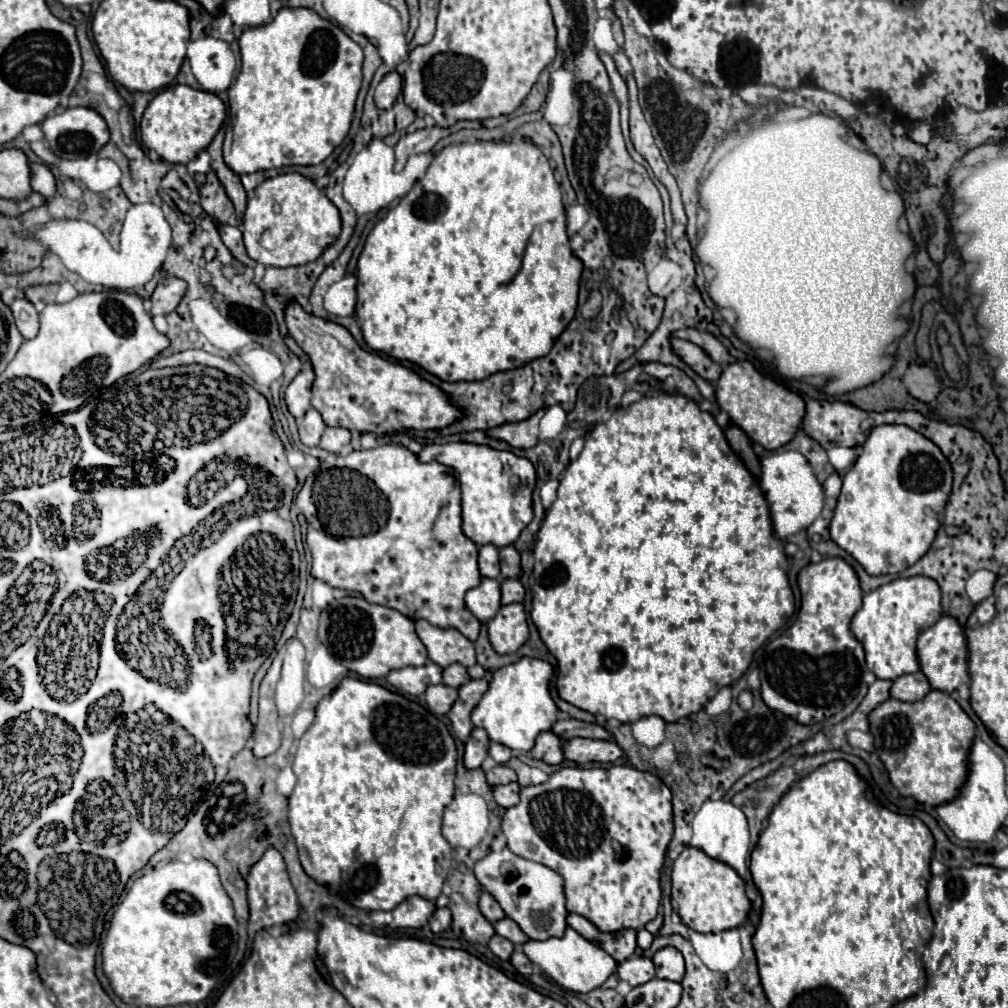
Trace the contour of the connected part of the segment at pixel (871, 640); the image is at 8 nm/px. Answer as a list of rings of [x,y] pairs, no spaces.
[[[928,576],[896,578],[874,592],[864,594],[862,608],[854,614],[850,630],[862,642],[868,668],[882,680],[896,680],[902,674],[918,672],[916,638],[942,616],[940,586]]]

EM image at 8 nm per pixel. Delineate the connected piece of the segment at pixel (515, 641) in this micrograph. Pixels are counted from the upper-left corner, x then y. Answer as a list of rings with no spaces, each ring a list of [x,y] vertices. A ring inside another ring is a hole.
[[[508,604],[488,622],[488,636],[498,654],[514,654],[530,636],[522,604]]]

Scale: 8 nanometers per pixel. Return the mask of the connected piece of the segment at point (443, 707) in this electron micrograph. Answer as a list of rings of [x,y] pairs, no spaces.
[[[446,684],[428,686],[428,690],[426,690],[428,708],[434,714],[446,714],[452,708],[454,700],[458,700],[458,690],[456,688],[450,688]]]

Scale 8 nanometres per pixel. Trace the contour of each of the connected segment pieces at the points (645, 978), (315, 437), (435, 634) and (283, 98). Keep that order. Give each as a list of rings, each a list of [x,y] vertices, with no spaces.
[[[632,956],[628,960],[624,960],[622,964],[618,964],[618,978],[626,980],[630,986],[640,986],[650,982],[656,976],[654,970],[654,962],[650,958],[644,956]]]
[[[310,408],[304,416],[304,420],[298,424],[298,432],[300,432],[300,440],[306,444],[306,446],[318,446],[322,434],[326,430],[326,424],[320,416],[318,410]]]
[[[416,620],[416,632],[424,646],[428,648],[428,656],[434,664],[446,668],[454,662],[462,666],[474,666],[476,664],[476,652],[474,644],[462,636],[458,630],[442,630],[426,620]]]
[[[280,8],[280,12],[276,14],[276,18],[272,22],[256,26],[256,28],[246,28],[244,34],[238,39],[238,44],[241,68],[236,82],[228,88],[230,120],[228,120],[228,126],[226,126],[226,136],[224,136],[224,162],[236,174],[250,174],[250,172],[258,172],[258,170],[282,168],[282,166],[292,166],[292,164],[300,164],[300,166],[304,166],[304,164],[320,164],[322,160],[326,160],[334,152],[334,148],[338,148],[342,144],[342,140],[346,138],[346,134],[350,130],[356,96],[358,96],[360,86],[362,86],[362,62],[364,62],[362,48],[352,38],[348,38],[342,32],[340,26],[332,24],[330,20],[320,18],[310,8]]]

